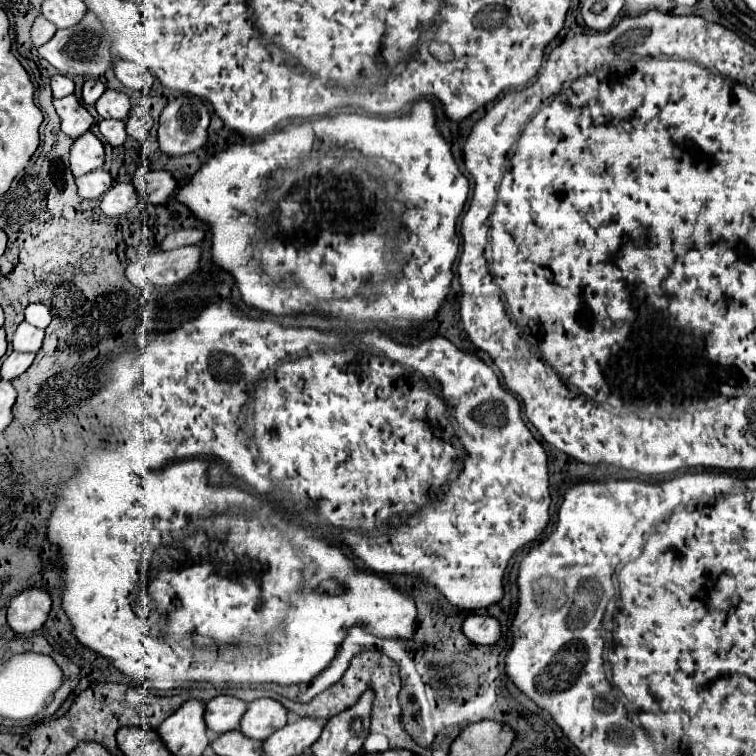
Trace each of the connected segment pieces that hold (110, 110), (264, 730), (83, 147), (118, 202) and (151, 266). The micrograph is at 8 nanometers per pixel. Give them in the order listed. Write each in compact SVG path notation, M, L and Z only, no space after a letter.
M107 89L97 99L95 109L103 119L127 119L129 111L131 111L131 103L129 103L129 97L123 91Z
M257 699L247 705L239 731L247 739L265 741L287 723L287 709L273 699Z
M85 131L71 145L71 169L75 177L81 177L85 173L99 169L103 161L105 161L103 143L91 131Z
M115 183L103 197L101 197L101 211L107 217L119 217L129 213L133 207L139 205L139 195L131 183Z
M195 245L179 247L173 251L149 253L145 259L129 265L125 269L125 277L137 287L143 287L143 279L157 287L173 285L185 281L197 269L199 257L201 249Z

